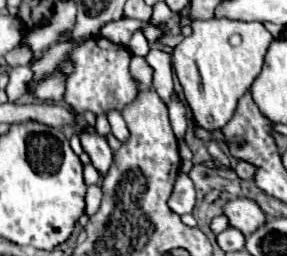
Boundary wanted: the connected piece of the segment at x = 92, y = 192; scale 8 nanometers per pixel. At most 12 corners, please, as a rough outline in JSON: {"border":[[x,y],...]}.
{"border":[[90,186],[86,194],[86,216],[94,216],[100,208],[102,192]]}

